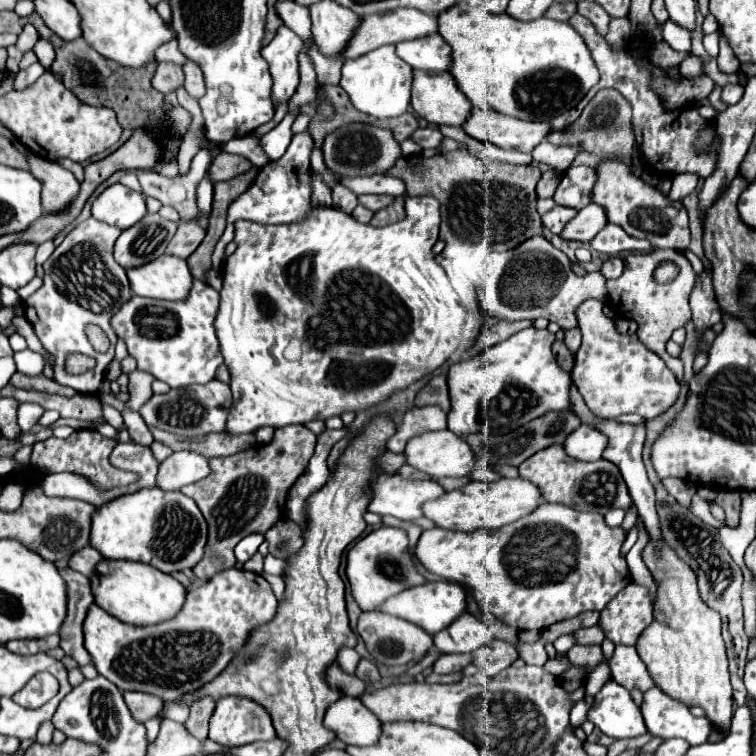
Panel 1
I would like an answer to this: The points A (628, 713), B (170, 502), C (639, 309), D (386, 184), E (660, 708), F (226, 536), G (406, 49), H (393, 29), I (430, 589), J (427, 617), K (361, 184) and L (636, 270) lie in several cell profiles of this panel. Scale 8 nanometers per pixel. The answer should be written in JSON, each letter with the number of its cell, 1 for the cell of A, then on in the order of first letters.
{"A":1,"B":2,"C":3,"D":4,"E":5,"F":6,"G":7,"H":8,"I":9,"J":9,"K":4,"L":3}

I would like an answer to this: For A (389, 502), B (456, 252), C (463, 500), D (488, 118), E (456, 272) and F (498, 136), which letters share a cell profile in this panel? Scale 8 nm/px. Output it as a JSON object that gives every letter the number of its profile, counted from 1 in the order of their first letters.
{"A":1,"B":2,"C":3,"D":4,"E":2,"F":4}

